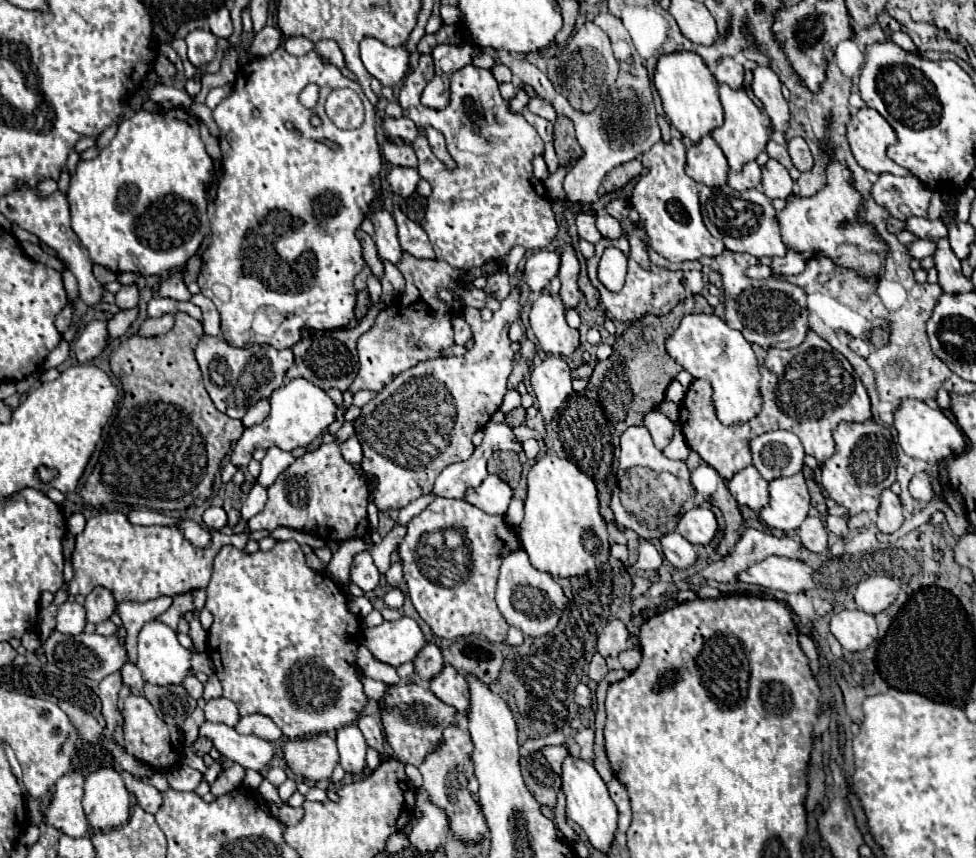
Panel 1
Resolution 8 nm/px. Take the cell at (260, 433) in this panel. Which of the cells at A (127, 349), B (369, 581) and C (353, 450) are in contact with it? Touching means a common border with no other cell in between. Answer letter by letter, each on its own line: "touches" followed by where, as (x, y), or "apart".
A: touches (236, 441)
B: apart
C: apart

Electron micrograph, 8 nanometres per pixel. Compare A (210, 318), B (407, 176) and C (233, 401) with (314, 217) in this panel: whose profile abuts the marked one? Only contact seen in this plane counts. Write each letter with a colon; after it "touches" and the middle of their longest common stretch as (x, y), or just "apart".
A: touches (217, 311)
B: touches (381, 180)
C: touches (253, 344)

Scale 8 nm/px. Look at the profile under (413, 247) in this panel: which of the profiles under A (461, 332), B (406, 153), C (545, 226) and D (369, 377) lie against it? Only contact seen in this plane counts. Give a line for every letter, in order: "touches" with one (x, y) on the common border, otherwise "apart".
A: apart
B: apart
C: touches (429, 239)
D: touches (417, 257)

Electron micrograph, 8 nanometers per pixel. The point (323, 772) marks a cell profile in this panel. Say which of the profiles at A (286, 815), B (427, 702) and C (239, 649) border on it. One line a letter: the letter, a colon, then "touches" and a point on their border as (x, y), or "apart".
A: apart
B: apart
C: touches (310, 733)

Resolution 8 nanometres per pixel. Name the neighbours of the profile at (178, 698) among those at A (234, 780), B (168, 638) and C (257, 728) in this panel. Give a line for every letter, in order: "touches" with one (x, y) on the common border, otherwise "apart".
A: apart
B: touches (162, 685)
C: apart

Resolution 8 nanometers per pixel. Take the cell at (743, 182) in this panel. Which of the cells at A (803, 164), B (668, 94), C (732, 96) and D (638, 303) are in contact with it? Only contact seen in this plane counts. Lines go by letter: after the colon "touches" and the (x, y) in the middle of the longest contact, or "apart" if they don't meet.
A: apart
B: apart
C: touches (742, 165)
D: apart

